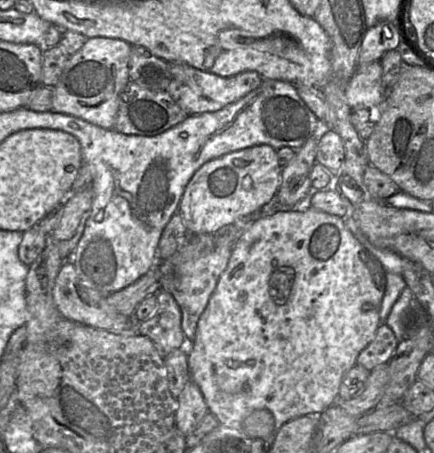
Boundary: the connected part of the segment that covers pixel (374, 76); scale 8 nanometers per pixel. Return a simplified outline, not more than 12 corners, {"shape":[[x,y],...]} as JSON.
{"shape":[[380,61],[358,66],[345,95],[350,108],[386,99]]}

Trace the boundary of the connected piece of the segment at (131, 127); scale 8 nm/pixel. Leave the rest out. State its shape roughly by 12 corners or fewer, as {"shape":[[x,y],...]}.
{"shape":[[130,80],[114,129],[155,136],[188,114],[166,91]]}

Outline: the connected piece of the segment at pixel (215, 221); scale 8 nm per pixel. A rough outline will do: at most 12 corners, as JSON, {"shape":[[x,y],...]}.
{"shape":[[277,150],[204,163],[178,208],[189,235],[257,215],[275,199]]}

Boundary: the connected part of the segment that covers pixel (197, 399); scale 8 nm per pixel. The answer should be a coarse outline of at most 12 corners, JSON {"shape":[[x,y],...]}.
{"shape":[[190,379],[177,397],[175,428],[185,437],[208,412]]}

